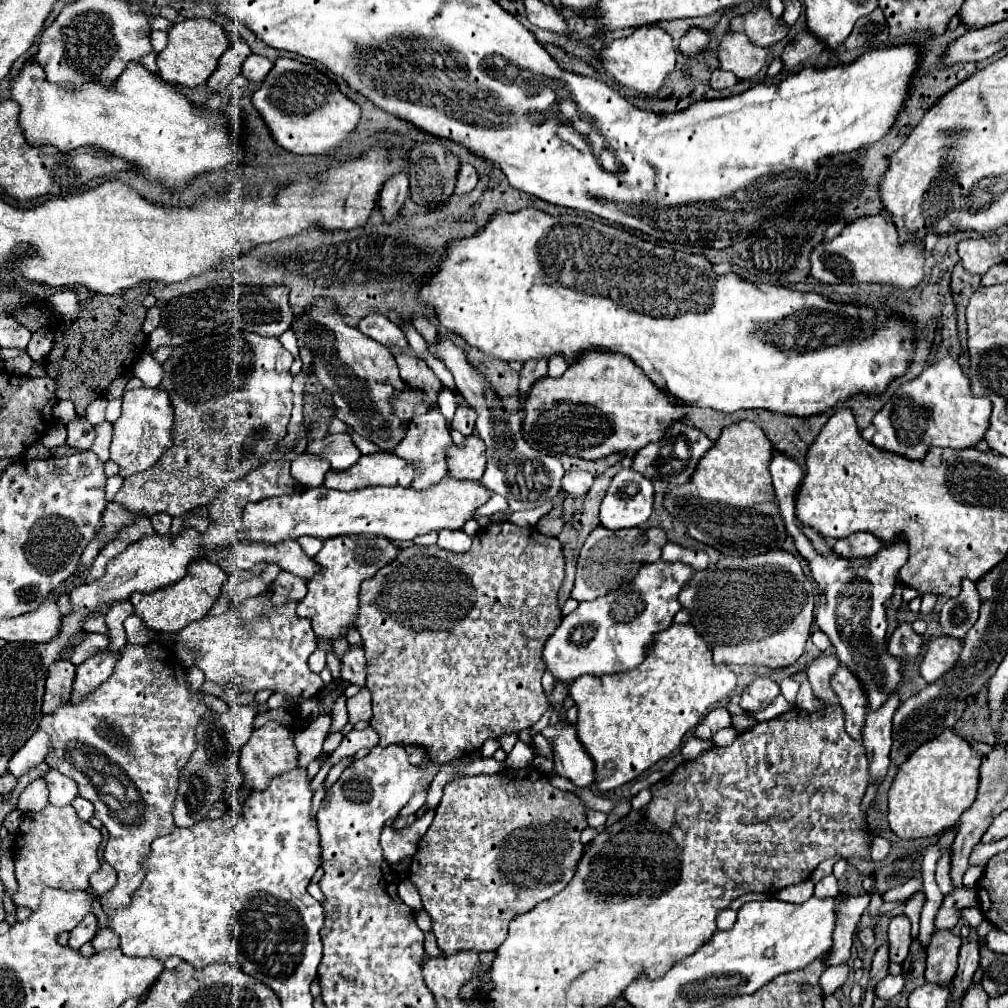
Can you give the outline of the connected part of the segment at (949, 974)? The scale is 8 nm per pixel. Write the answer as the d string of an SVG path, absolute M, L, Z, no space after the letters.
M944 930L932 934L932 942L928 946L928 958L926 958L926 982L948 986L956 974L958 952L960 952L958 936Z

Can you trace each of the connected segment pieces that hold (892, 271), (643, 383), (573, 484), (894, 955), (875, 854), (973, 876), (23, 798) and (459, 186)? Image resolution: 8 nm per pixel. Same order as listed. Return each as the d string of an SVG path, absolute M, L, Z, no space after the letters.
M884 214L864 216L848 222L848 226L832 240L822 240L810 254L810 274L824 284L838 284L852 276L852 284L878 282L898 288L914 288L924 280L924 244L898 244L896 226Z
M592 350L584 354L576 364L572 364L562 378L542 378L538 380L524 404L524 434L530 436L530 444L550 456L578 456L584 460L606 458L616 452L640 450L646 444L658 442L672 422L684 420L684 412L676 406L668 394L664 394L656 384L636 366L626 354Z
M568 470L562 478L562 488L570 494L570 496L586 496L588 488L592 486L594 476L590 472L584 470Z
M900 914L892 918L890 928L888 928L888 946L890 946L890 962L904 962L910 950L910 920Z
M880 836L874 838L874 842L872 842L872 860L880 862L888 856L888 852L890 852L890 842L886 838L880 838Z
M970 866L970 868L964 872L964 884L966 884L966 886L970 886L970 888L974 888L974 886L978 884L978 880L980 880L982 872L984 872L984 868L982 868L982 866Z
M34 780L26 786L26 790L18 798L18 810L20 812L36 812L42 810L48 804L48 788L44 780Z
M462 164L462 166L460 166L460 172L458 172L458 180L456 180L456 190L454 190L454 192L456 192L458 196L460 196L460 194L468 194L468 192L474 190L476 182L478 182L478 174L476 174L474 166Z

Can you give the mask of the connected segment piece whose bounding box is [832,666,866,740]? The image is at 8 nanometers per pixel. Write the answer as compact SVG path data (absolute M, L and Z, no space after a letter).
M840 666L836 670L836 676L832 678L832 690L840 698L840 706L846 712L846 732L854 740L860 740L860 730L864 726L866 714L866 696L862 684L848 668Z

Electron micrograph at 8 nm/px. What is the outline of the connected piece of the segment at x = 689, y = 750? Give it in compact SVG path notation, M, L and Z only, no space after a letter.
M690 736L686 740L686 744L682 746L682 756L684 756L684 760L694 760L694 758L698 758L708 748L712 748L710 740L700 740L700 738Z

